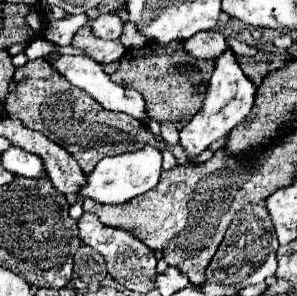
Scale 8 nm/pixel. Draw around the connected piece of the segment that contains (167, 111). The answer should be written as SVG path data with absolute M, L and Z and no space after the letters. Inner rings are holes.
M182 40L170 42L168 46L158 46L156 42L146 42L144 48L128 50L122 56L120 68L112 78L118 84L130 86L144 96L146 110L152 120L156 120L160 124L166 120L176 122L178 130L182 130L186 126L186 122L190 122L190 118L200 110L202 100L204 100L204 90L206 90L206 78L200 78L204 72L202 70L196 72L194 64L198 64L198 60L186 54ZM154 76L158 76L158 80L152 80Z

